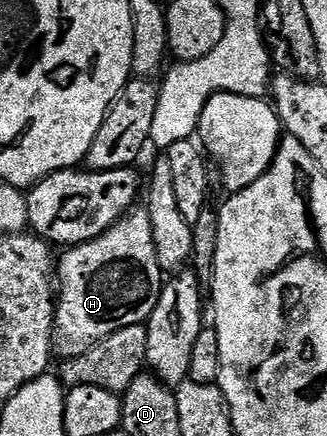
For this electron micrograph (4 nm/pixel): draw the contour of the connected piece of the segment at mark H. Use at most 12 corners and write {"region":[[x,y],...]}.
{"region":[[148,207],[55,264],[53,350],[148,321],[163,283]]}

